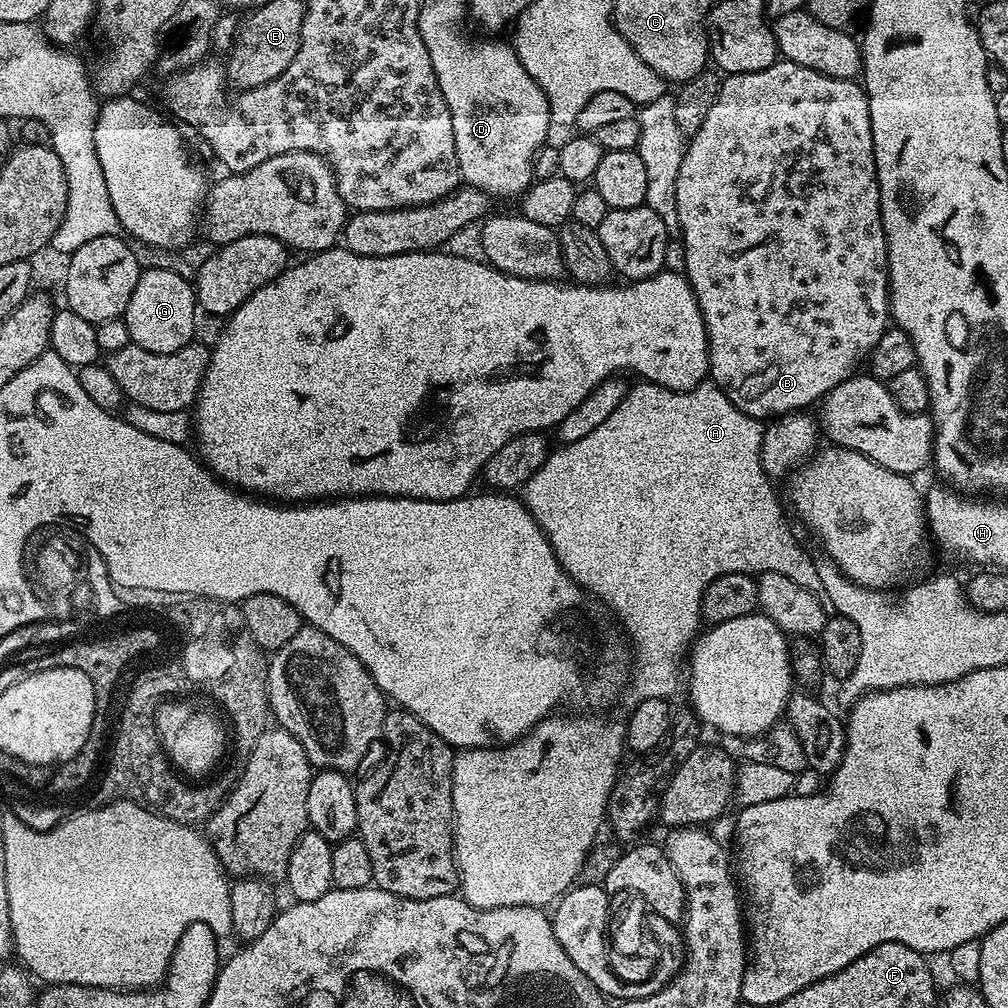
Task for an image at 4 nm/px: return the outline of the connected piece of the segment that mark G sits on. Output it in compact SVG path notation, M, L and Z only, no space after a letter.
M148 268L141 271L138 286L134 286L134 294L130 294L130 302L126 306L122 319L126 322L126 330L130 330L132 343L142 346L142 350L150 350L154 354L174 354L187 344L193 343L196 332L196 290L184 276L179 276L172 268Z

